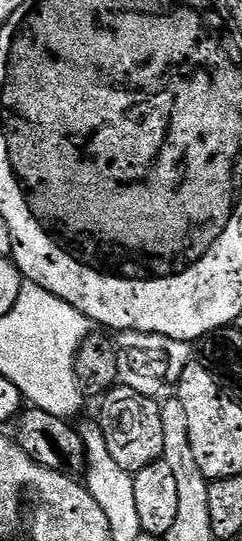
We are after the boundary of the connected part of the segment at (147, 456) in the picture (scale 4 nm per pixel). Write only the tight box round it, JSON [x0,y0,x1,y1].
[99,387,163,474]

